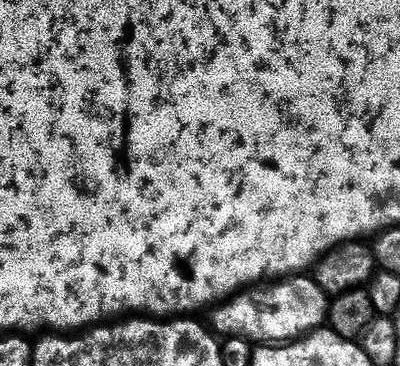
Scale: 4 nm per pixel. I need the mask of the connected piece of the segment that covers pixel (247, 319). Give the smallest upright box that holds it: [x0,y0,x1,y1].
[211,274,330,346]

